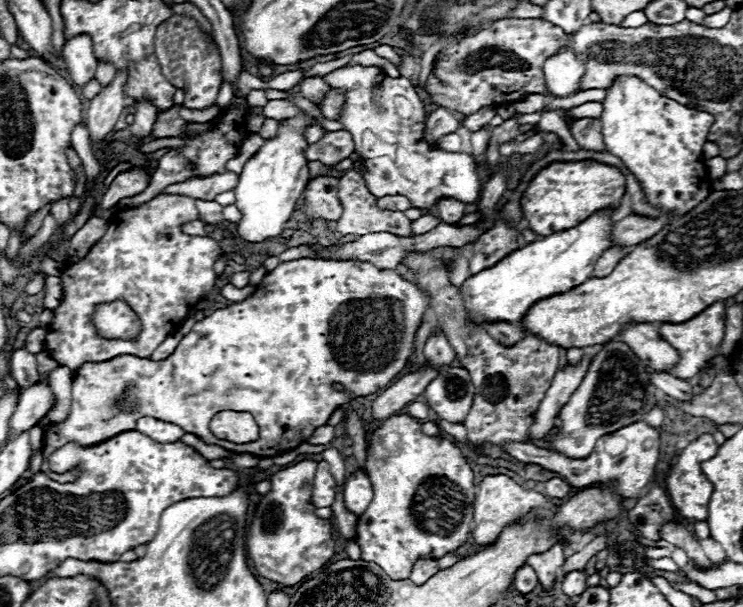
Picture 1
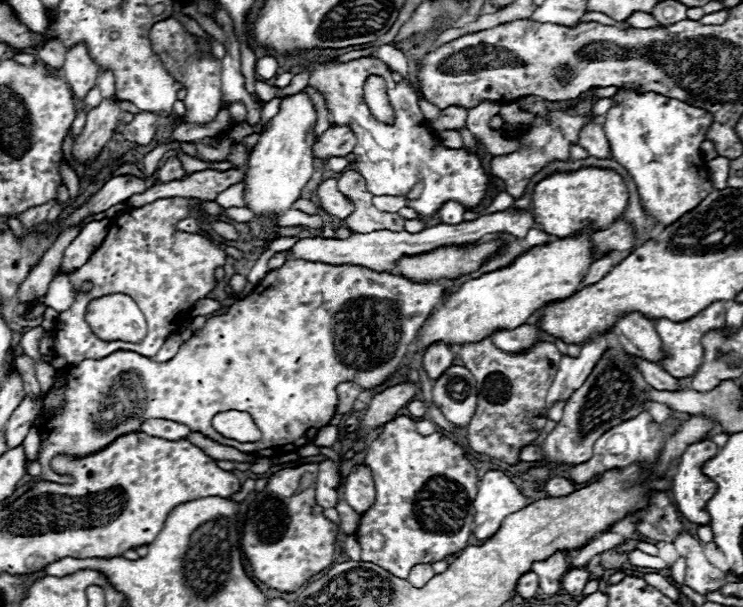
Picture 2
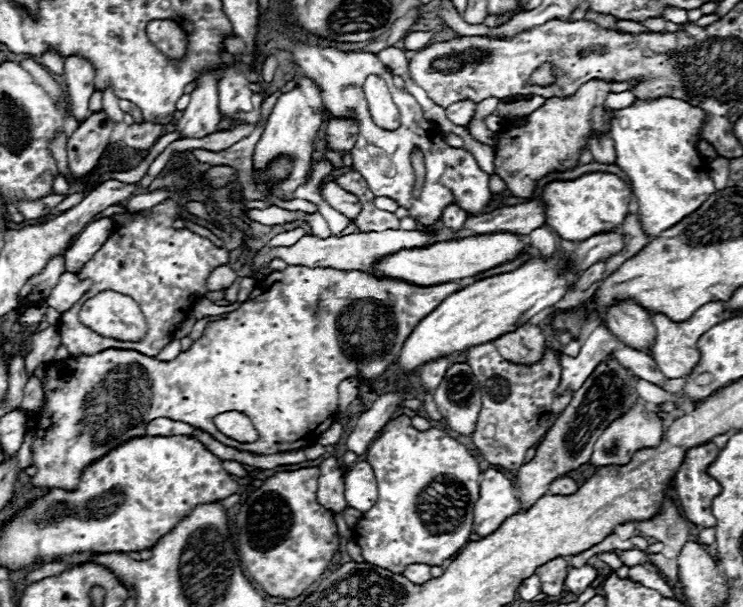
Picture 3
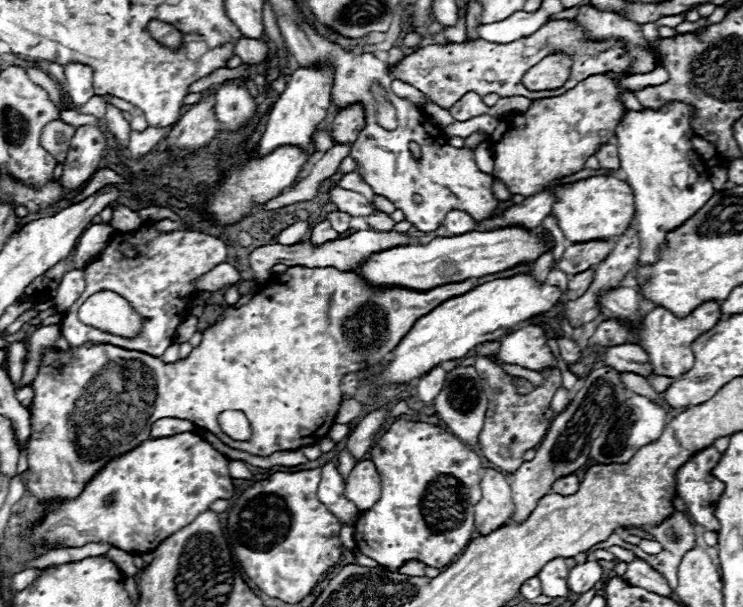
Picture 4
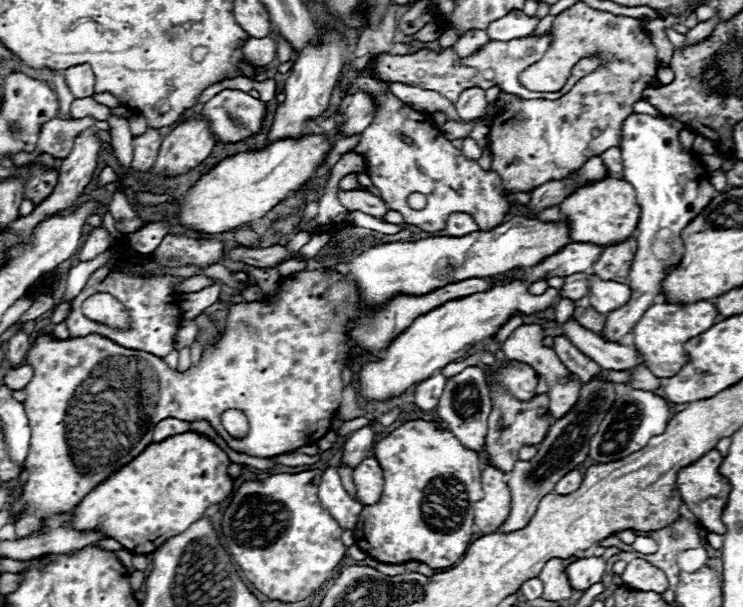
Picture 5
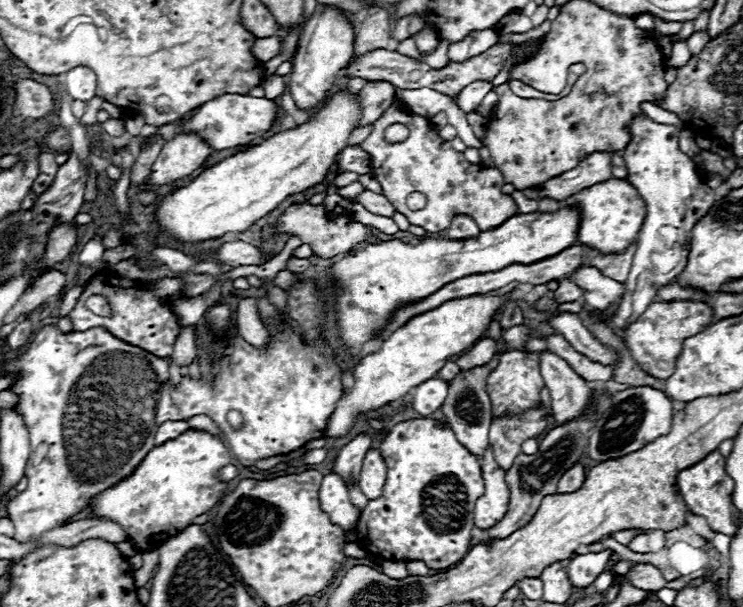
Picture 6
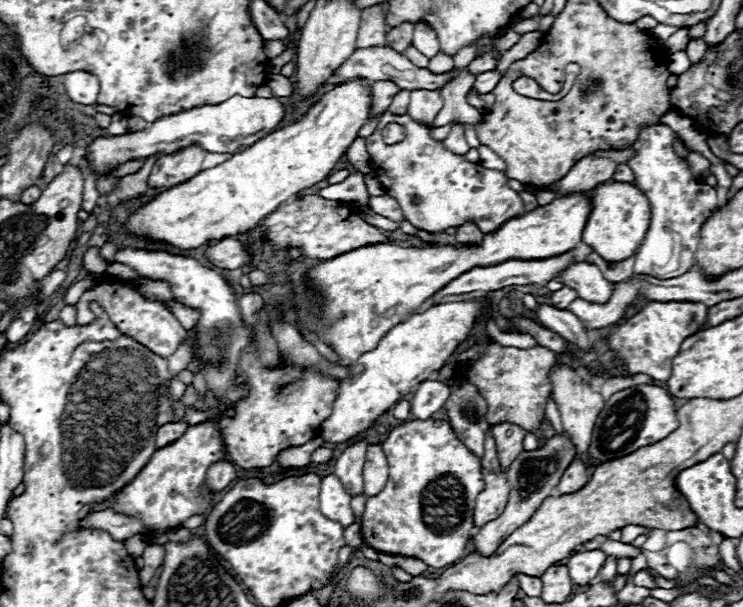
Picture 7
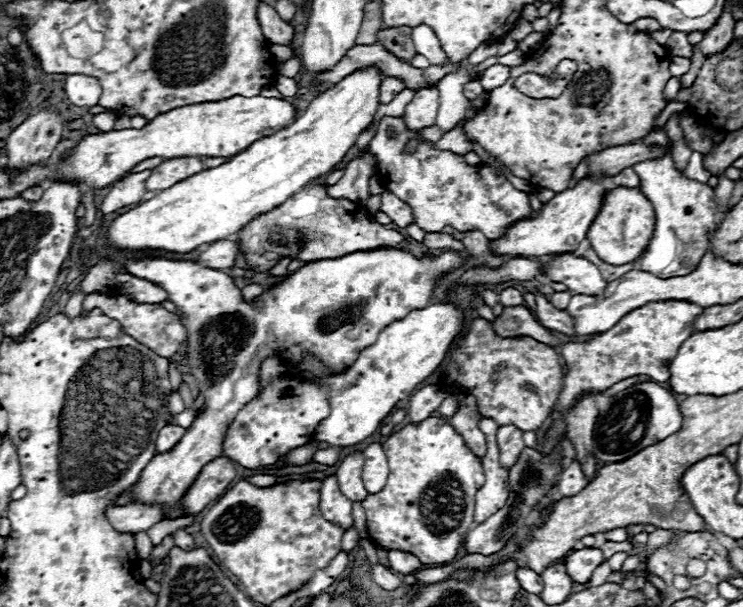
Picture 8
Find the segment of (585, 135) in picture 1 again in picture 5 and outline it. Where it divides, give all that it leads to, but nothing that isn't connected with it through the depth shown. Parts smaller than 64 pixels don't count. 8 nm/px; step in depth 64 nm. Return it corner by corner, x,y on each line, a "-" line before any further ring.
610,148
610,150
602,152
600,156
602,156
602,160
604,160
604,164
606,164
608,170
614,170
614,172
622,172
622,170
624,170
622,158
620,158
620,150
618,150
618,148

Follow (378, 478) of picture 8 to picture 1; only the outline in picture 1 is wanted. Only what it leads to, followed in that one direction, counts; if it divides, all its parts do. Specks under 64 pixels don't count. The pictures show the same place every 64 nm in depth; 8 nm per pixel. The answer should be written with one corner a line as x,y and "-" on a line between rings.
358,468
356,472
352,472
346,480
346,488
344,488
344,504
346,508
360,516
366,512
368,504
372,502
374,498
374,490
372,490
372,482
366,474
366,470

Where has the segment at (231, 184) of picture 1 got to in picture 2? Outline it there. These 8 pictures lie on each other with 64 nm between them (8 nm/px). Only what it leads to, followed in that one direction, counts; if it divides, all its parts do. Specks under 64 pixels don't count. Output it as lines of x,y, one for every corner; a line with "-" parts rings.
236,168
230,170
202,170
194,172
186,180
172,180
168,184
158,184
148,188
142,194
136,194
128,200
130,208
142,208
160,198
200,198
200,200
214,200
220,192
230,188
232,184
242,180
242,172

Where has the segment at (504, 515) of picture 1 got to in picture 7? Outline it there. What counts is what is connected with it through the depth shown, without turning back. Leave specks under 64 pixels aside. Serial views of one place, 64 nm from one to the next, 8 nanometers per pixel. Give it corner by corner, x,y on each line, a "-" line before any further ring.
492,426
486,432
486,450
482,456
482,476
484,476
484,490
480,496
476,496
476,508
474,508
474,524
484,526
486,522
500,516
508,502
510,482
506,480
506,470
498,462
496,442
492,436

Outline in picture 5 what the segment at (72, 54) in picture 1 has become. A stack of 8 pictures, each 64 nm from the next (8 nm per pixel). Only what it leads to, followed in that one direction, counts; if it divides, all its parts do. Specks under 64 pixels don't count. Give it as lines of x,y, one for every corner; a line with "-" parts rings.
78,64
64,70
64,80
74,98
94,96
94,72
88,64

